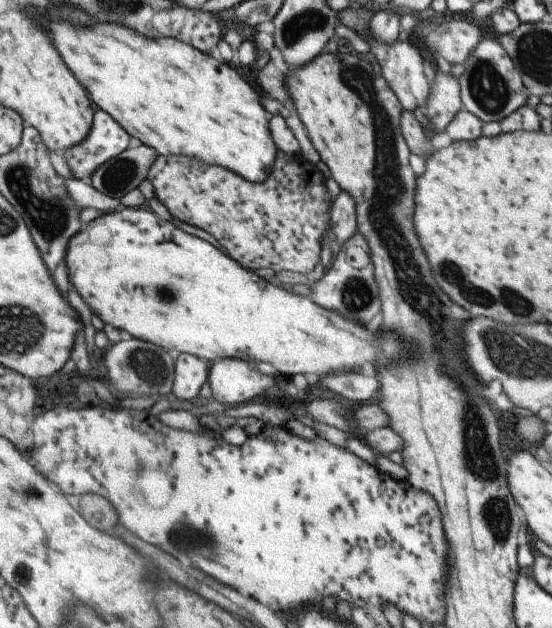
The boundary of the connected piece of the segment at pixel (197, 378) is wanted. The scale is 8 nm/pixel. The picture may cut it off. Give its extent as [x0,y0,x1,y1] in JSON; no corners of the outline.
[170,354,209,400]

